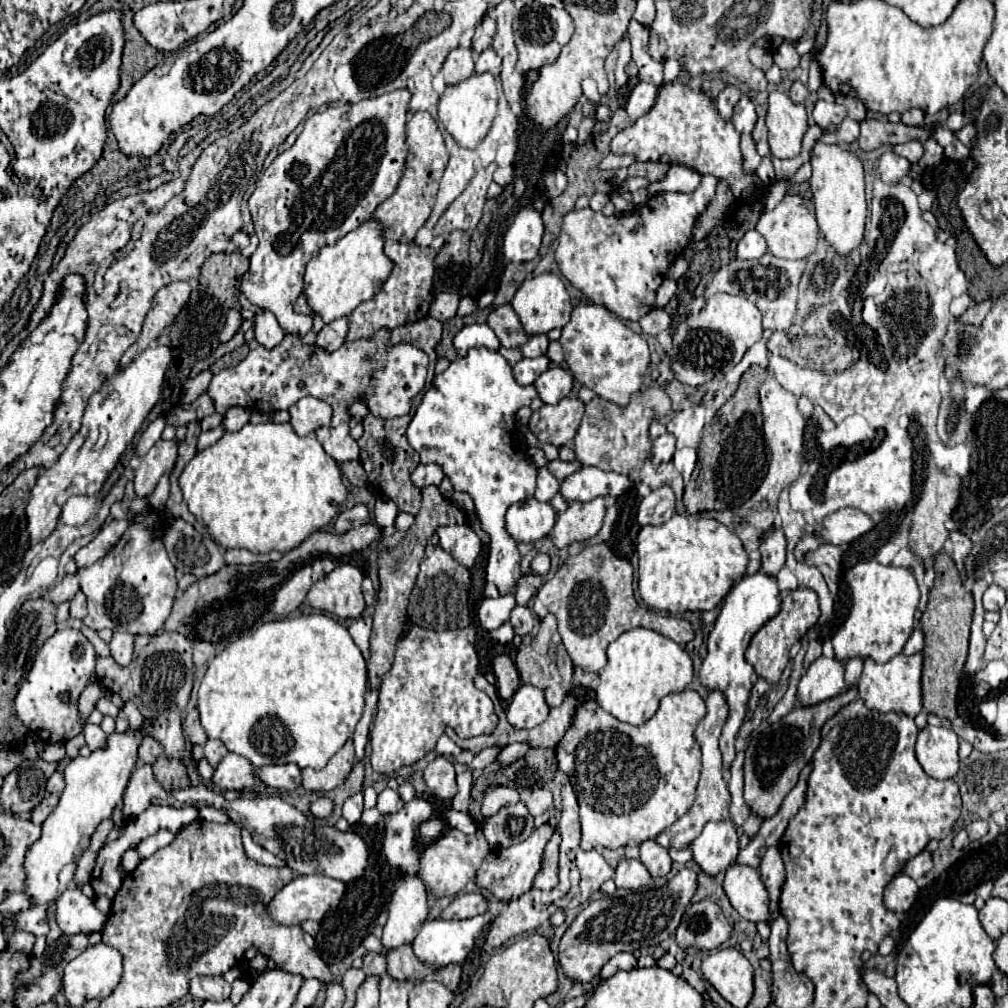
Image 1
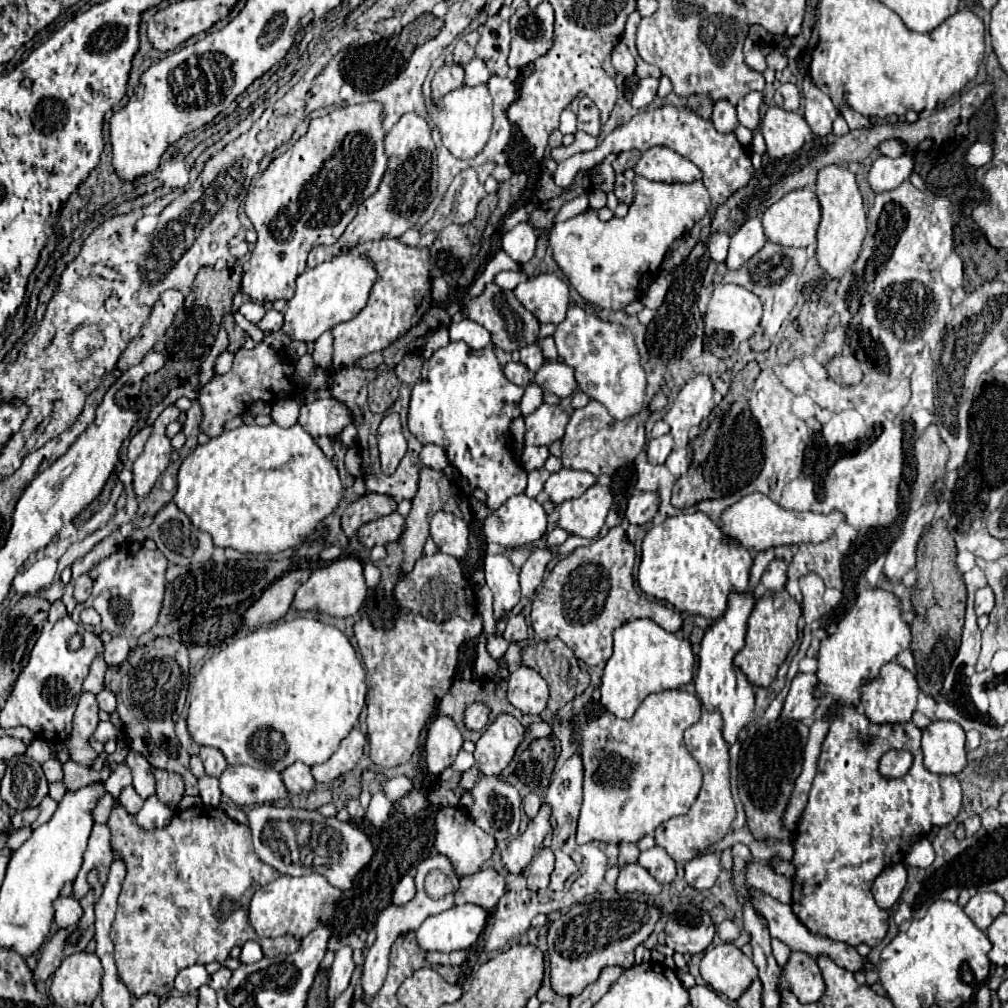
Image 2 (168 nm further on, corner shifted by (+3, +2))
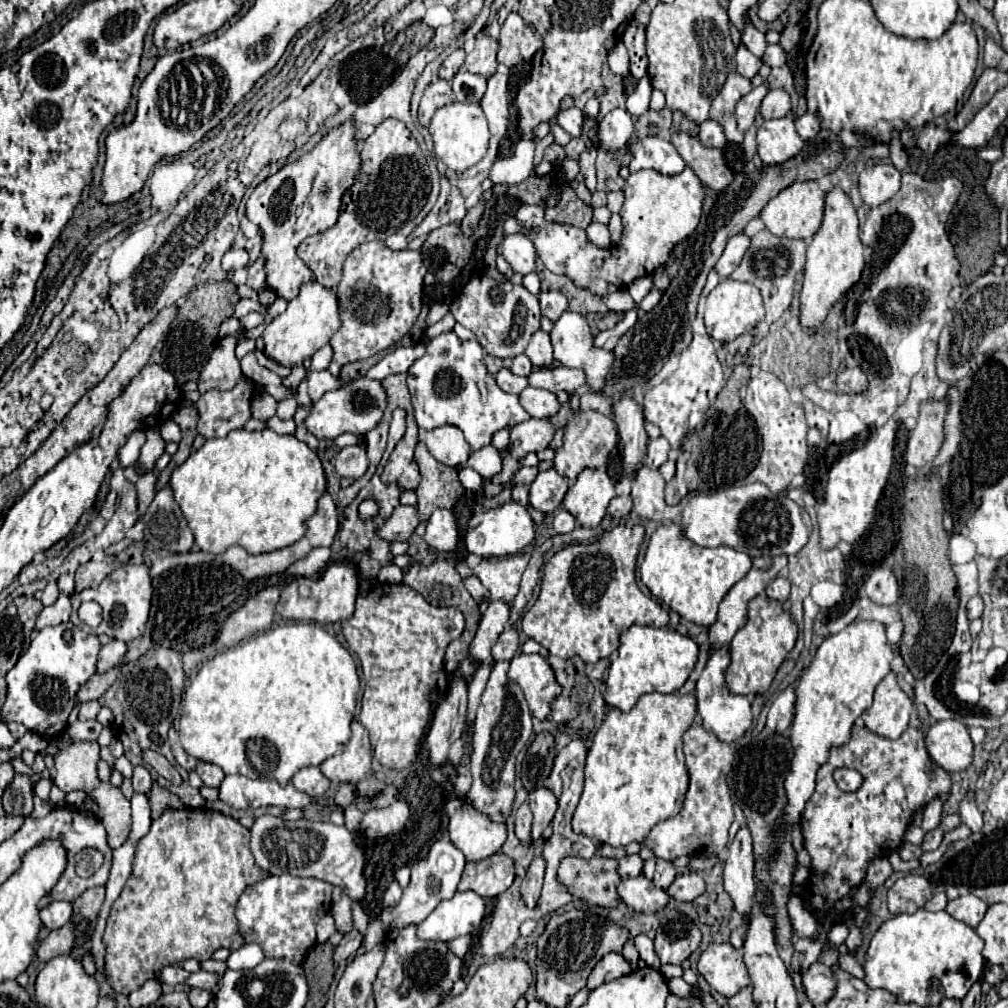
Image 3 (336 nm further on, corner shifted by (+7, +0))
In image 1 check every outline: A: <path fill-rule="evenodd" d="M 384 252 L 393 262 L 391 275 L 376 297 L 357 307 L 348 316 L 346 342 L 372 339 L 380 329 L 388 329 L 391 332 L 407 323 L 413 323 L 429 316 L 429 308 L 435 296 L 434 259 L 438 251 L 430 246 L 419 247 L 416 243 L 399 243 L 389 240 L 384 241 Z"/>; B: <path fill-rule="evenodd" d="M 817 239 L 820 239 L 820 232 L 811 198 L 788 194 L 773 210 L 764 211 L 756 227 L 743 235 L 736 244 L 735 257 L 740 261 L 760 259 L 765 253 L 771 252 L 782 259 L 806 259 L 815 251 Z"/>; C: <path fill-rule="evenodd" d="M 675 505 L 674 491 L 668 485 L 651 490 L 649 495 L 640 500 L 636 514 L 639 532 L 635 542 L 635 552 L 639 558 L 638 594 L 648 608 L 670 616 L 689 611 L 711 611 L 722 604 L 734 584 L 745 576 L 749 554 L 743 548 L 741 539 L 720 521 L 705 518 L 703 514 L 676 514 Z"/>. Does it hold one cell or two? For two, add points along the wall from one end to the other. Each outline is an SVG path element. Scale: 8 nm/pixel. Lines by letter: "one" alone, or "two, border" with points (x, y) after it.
A: one
B: two, border (753, 229), (764, 238), (768, 251)
C: two, border (675, 514), (659, 525), (645, 524), (639, 527)

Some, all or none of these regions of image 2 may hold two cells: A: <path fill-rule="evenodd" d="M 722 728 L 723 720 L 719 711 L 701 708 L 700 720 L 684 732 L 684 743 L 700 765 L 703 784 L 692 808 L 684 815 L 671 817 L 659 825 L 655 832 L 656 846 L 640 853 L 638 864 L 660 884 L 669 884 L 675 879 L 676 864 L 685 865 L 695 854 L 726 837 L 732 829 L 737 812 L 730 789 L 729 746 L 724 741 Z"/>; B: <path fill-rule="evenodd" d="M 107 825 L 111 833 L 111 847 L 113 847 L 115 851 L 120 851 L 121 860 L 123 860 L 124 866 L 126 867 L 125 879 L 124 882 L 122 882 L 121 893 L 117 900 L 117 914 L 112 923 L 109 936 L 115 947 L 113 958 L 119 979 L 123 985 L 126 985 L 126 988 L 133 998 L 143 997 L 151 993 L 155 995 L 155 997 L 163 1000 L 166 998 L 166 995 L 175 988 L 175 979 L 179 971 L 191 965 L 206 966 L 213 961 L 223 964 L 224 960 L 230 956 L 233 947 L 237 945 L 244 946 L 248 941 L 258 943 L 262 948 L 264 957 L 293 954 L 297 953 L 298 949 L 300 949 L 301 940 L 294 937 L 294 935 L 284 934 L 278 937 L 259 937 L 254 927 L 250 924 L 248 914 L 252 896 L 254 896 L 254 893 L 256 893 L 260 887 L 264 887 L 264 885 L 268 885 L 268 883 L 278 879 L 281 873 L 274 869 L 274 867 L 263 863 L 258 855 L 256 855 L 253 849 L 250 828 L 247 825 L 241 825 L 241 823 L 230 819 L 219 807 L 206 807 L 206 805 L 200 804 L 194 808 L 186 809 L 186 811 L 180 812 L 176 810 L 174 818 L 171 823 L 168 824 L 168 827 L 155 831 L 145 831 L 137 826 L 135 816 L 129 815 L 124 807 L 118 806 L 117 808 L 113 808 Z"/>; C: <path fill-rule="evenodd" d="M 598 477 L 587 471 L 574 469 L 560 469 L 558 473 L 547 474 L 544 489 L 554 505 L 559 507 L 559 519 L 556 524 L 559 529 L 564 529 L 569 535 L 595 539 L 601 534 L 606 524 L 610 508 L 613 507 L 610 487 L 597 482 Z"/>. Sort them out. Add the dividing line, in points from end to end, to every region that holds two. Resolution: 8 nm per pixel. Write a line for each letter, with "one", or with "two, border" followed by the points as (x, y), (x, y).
A: two, border (656, 846), (661, 846), (675, 864)
B: one
C: two, border (596, 483), (592, 484), (580, 496), (564, 500), (559, 506)

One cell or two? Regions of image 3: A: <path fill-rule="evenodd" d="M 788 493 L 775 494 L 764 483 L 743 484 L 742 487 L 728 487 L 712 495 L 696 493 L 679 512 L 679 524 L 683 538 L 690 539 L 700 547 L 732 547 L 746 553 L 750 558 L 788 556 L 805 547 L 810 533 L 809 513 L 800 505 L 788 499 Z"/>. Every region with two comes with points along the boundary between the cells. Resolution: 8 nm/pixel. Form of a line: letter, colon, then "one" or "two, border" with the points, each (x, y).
A: one

